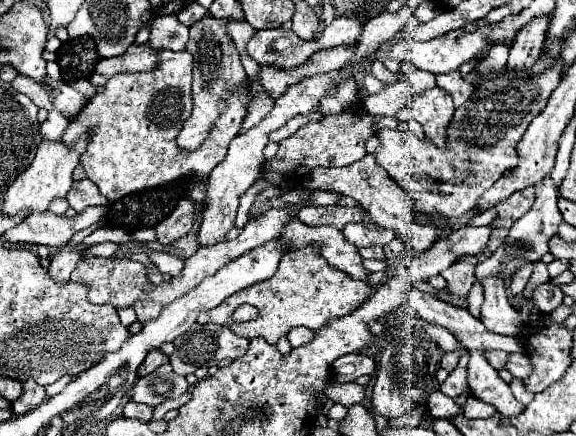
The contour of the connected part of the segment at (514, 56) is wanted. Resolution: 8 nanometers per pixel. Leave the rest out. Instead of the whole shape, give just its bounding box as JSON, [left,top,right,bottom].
[507,16,549,70]

